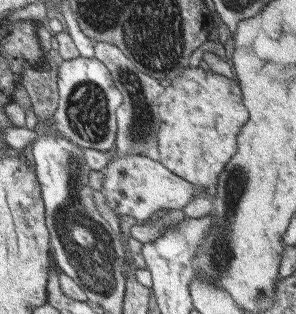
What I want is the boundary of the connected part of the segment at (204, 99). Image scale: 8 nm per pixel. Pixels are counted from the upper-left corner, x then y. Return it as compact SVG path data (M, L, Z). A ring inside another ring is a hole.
M199 66L187 68L170 80L158 94L158 117L160 125L153 130L158 145L160 163L168 171L192 183L200 192L181 210L186 218L202 218L213 207L212 201L216 182L228 159L238 149L238 133L250 117L242 99L242 91L233 78L218 73L203 71Z

